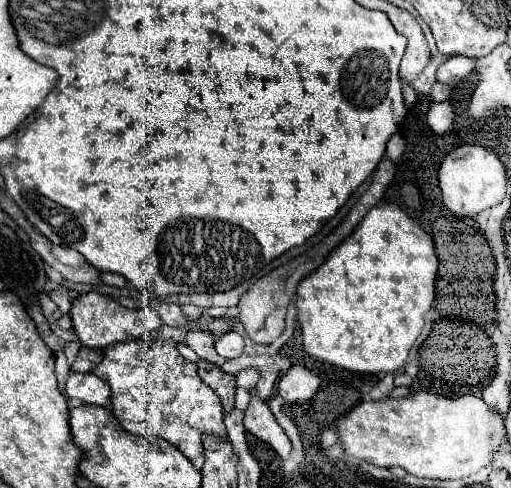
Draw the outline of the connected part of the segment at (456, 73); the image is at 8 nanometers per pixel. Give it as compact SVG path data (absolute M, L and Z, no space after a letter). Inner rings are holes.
M453 56L449 58L445 64L439 66L437 70L437 80L443 84L459 84L467 74L473 72L476 64L475 58L468 58L467 56Z

